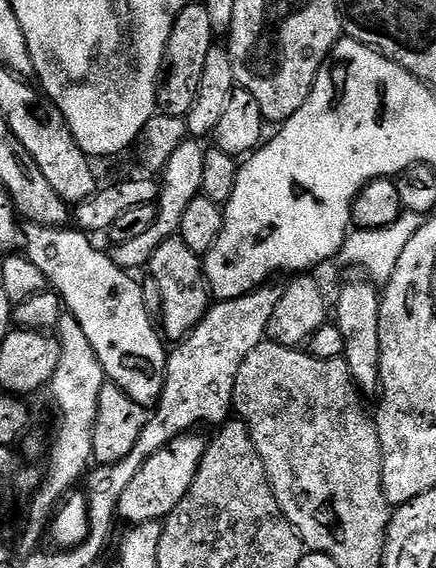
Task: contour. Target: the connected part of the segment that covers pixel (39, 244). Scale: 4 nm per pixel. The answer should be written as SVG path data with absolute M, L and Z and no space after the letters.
M29 223L23 229L23 253L31 263L35 263L35 267L39 267L46 282L61 298L64 308L83 327L88 342L98 355L106 378L121 388L131 399L135 399L135 403L146 407L156 406L165 386L166 342L155 324L154 314L144 305L140 280L132 272L120 269L106 250L104 253L103 250L96 249L88 240L92 241L84 232L73 227Z

